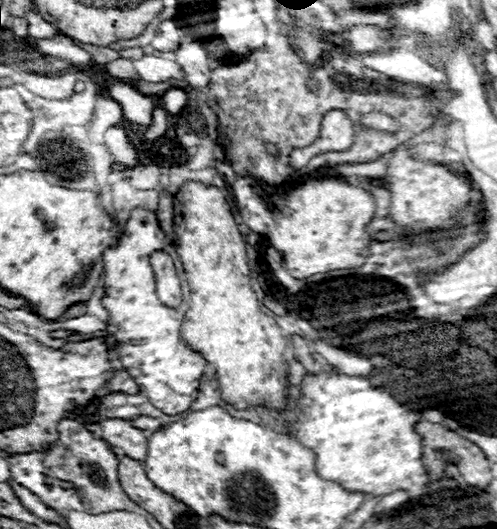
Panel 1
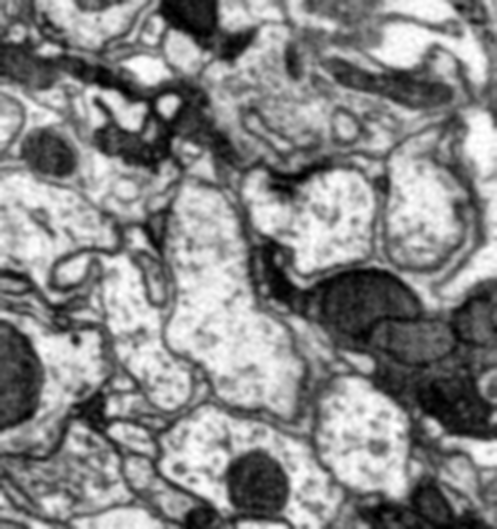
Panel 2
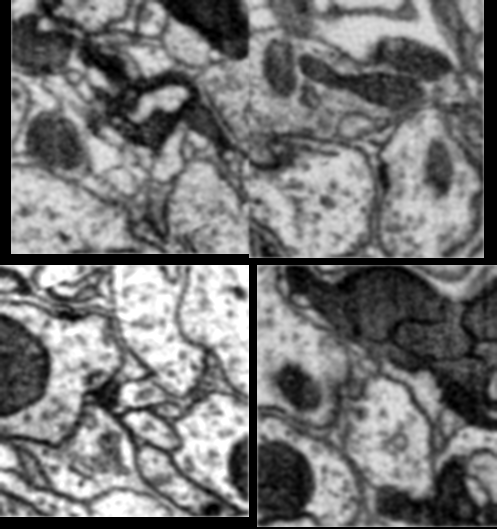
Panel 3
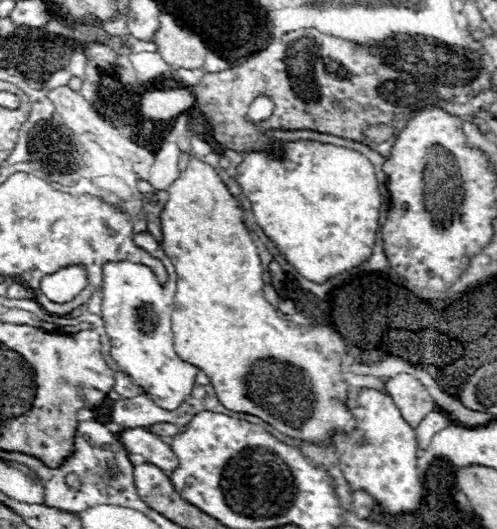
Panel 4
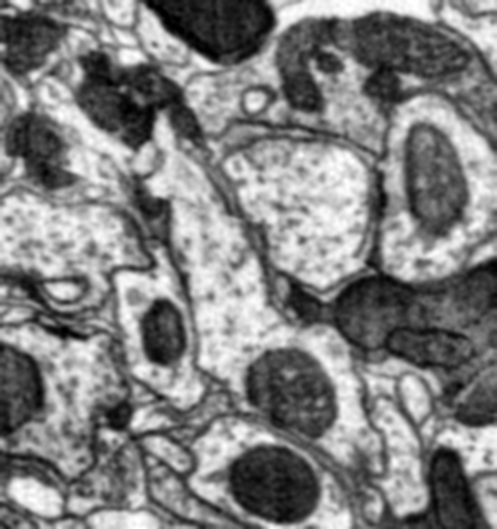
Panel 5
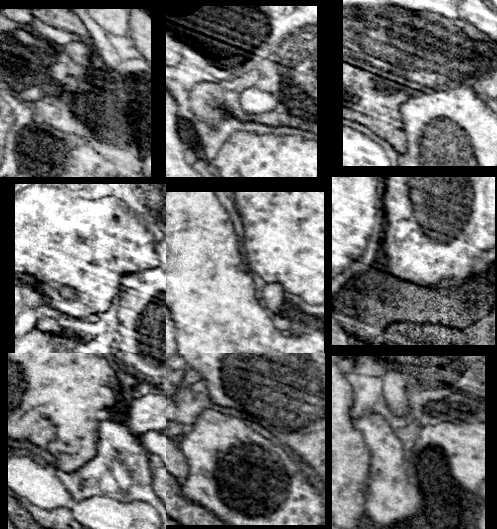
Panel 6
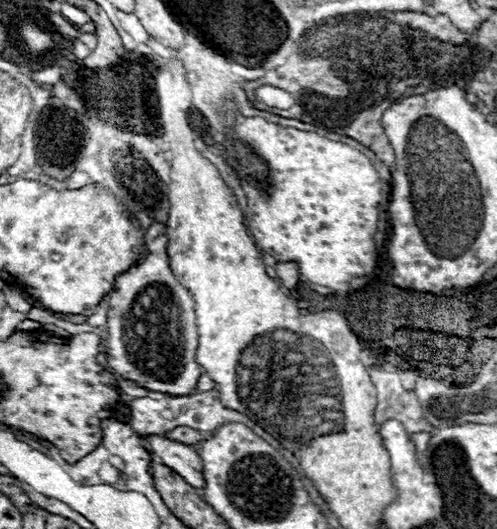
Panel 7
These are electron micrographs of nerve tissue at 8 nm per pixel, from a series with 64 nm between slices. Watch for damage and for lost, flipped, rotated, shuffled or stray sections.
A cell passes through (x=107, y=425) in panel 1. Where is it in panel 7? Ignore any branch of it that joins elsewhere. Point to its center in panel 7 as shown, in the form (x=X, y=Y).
(x=181, y=459)

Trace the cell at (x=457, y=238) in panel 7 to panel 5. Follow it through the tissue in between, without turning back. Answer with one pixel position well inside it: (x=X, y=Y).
(x=443, y=179)

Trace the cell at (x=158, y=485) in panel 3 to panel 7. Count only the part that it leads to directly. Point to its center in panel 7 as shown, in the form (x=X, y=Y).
(x=184, y=501)

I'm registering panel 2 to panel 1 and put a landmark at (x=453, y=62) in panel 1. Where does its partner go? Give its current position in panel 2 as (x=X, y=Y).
(x=462, y=63)

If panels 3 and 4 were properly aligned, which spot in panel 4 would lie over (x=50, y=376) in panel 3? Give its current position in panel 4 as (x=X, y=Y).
(x=42, y=393)

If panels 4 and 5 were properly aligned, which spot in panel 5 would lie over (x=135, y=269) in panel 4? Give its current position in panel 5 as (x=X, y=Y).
(x=147, y=277)

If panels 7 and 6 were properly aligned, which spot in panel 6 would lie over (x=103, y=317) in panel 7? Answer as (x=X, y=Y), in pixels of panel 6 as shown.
(x=116, y=316)

